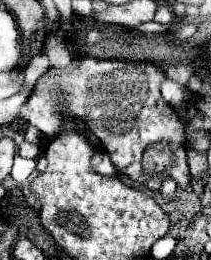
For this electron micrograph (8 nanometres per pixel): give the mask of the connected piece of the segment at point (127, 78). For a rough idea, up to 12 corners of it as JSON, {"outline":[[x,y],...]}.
{"outline":[[74,59],[50,67],[20,119],[54,135],[82,117],[112,163],[140,181],[148,145],[170,141],[190,181],[184,123],[156,63]]}

